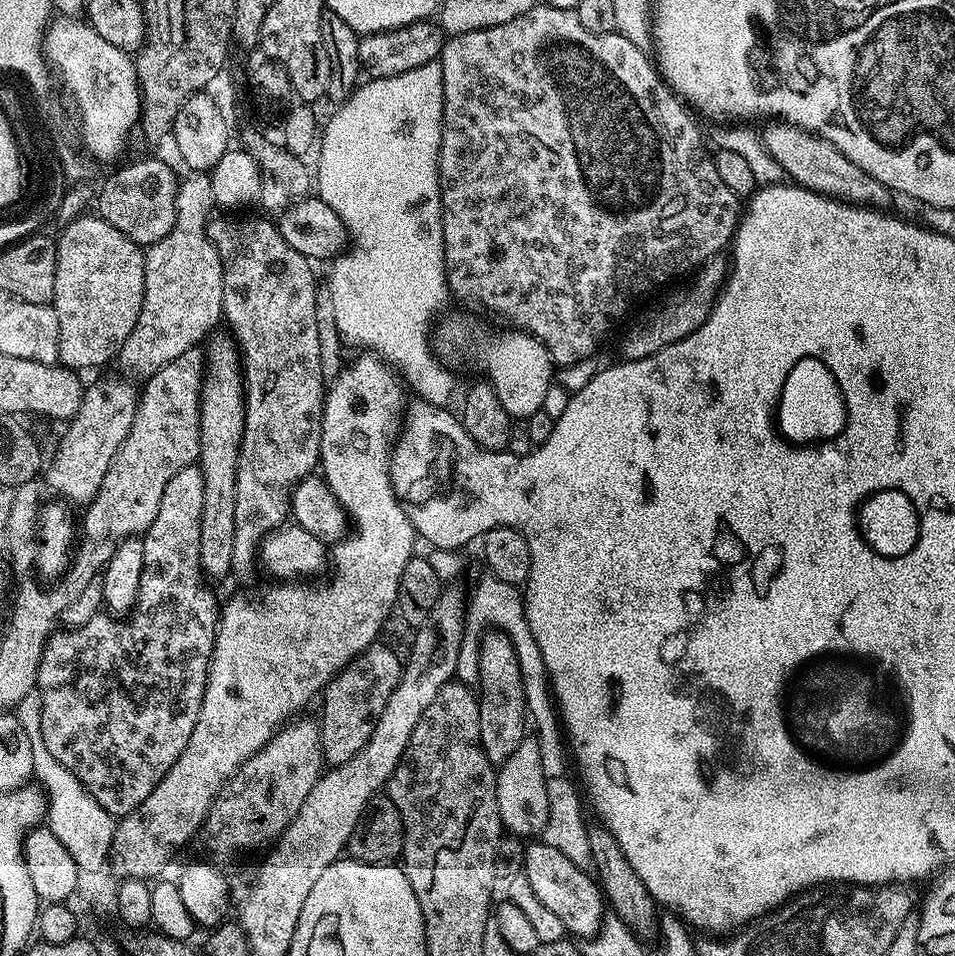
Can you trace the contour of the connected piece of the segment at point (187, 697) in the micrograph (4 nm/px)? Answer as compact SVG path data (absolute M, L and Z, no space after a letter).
M193 466L178 470L174 478L166 486L162 494L162 502L158 506L158 518L148 527L142 539L144 541L144 569L142 582L138 586L136 605L127 617L128 624L119 624L117 617L112 614L97 614L82 626L71 630L57 630L48 637L42 662L38 666L36 686L42 694L42 738L46 742L46 750L82 782L84 789L92 795L98 806L106 809L113 818L123 818L134 811L162 782L162 778L174 766L174 762L186 750L186 742L190 742L190 734L194 734L194 722L198 722L198 710L202 710L202 694L206 690L206 678L210 658L214 650L216 626L220 622L221 605L216 604L216 596L207 588L206 577L200 569L200 519L202 518L202 498L204 494L203 475L199 467Z

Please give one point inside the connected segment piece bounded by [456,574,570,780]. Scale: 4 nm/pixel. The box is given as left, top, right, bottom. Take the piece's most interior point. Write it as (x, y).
(495, 605)

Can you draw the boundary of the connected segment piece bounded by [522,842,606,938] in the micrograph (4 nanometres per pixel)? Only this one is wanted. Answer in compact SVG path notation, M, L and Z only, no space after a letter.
M532 842L524 850L522 874L530 882L534 895L560 919L565 933L572 935L573 932L581 938L589 938L599 932L606 915L606 897L599 883L585 869L574 865L566 855L552 846Z

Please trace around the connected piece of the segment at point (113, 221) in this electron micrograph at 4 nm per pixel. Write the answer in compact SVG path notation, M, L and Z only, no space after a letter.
M136 160L108 176L108 181L98 188L99 216L114 230L122 230L126 238L141 246L162 242L176 221L176 189L178 175L164 160Z

